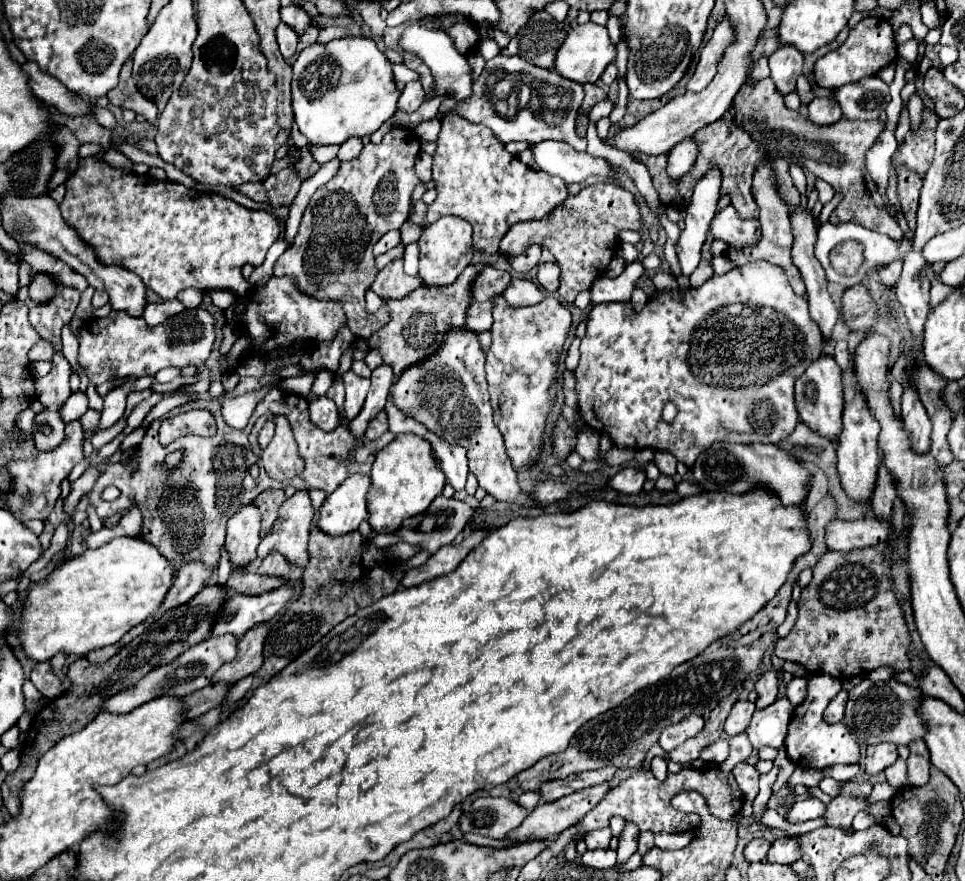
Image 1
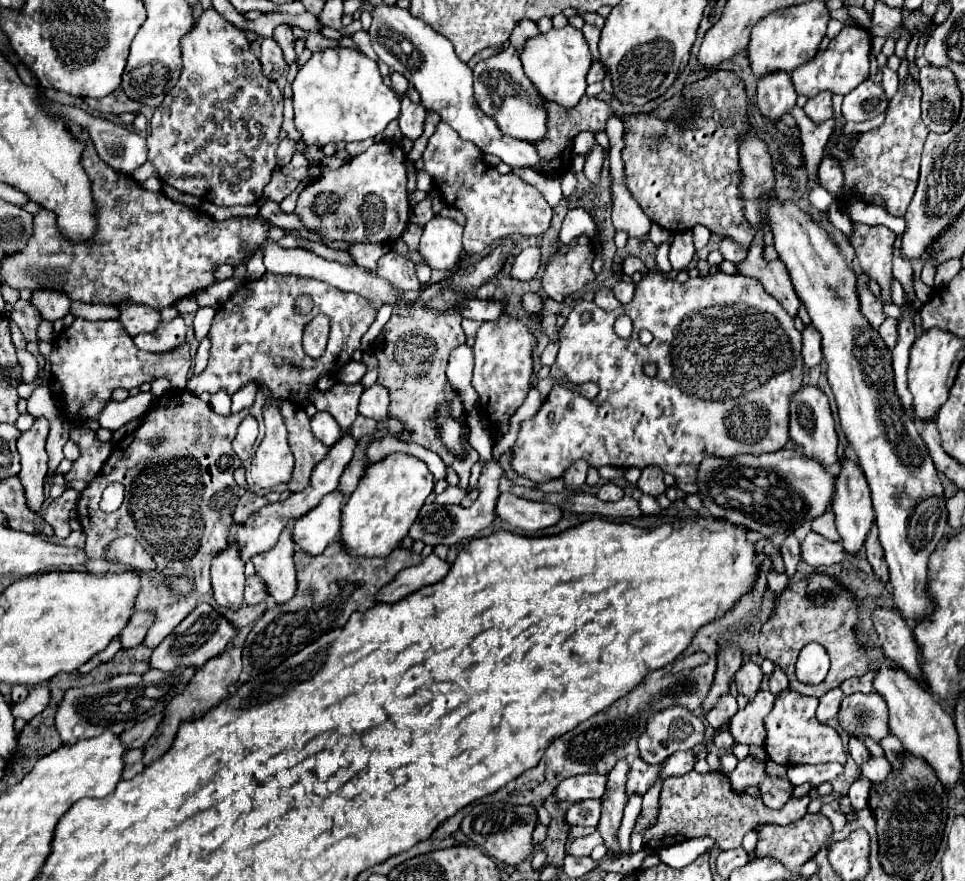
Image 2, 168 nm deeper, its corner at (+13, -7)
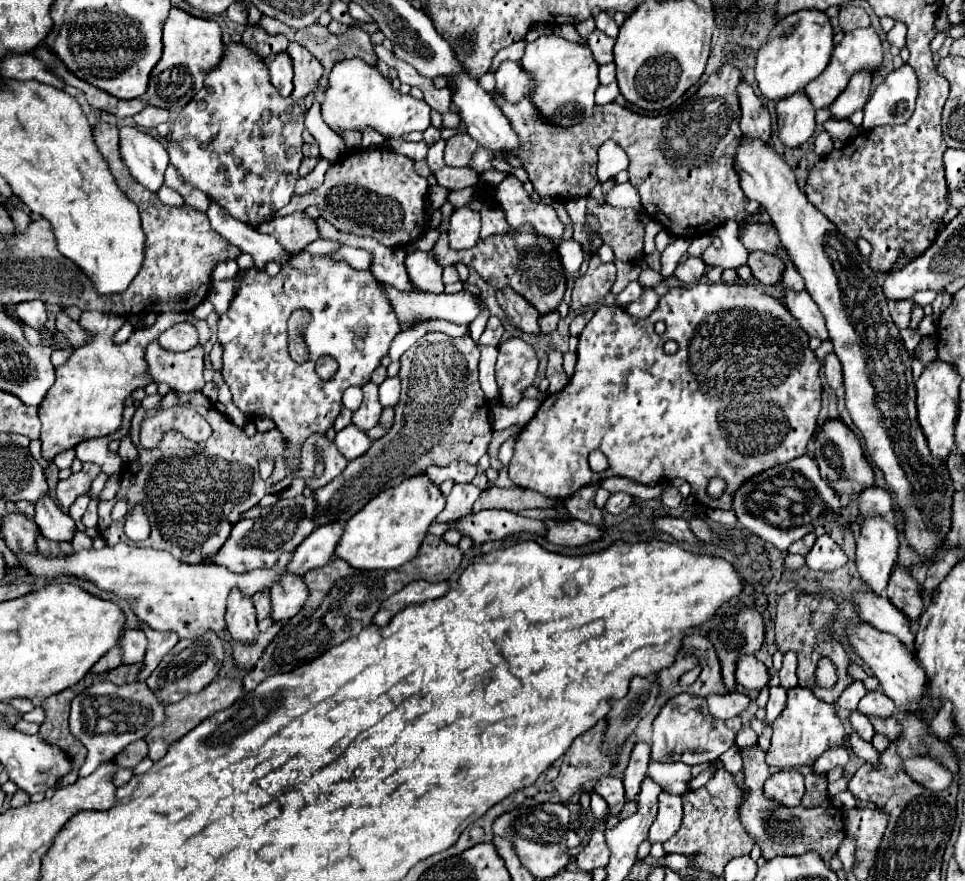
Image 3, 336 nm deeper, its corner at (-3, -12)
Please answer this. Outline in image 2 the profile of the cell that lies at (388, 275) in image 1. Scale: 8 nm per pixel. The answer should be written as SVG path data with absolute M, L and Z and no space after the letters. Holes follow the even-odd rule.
M390 251L378 259L376 275L380 275L382 279L388 279L394 287L400 287L404 291L406 289L420 291L422 287L422 283L416 277L414 263L396 251Z

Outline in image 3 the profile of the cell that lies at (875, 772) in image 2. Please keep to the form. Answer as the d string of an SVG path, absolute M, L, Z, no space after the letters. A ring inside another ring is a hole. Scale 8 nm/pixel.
M852 732L852 734L848 736L848 742L850 742L852 752L854 752L856 756L864 758L864 760L866 760L868 764L872 764L872 766L880 766L880 754L876 752L876 748L874 748L870 742L860 740L860 736L858 736L856 732Z

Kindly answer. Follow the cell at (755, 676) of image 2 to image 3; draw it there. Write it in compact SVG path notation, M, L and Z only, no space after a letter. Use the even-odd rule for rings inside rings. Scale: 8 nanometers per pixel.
M742 656L738 660L738 668L736 668L736 682L744 688L744 690L756 690L760 692L762 688L768 686L768 668L756 660L754 656Z

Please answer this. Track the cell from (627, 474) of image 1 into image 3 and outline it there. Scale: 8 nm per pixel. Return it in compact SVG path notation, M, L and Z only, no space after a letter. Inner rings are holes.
M616 492L616 494L612 494L612 496L608 498L608 502L606 502L604 508L606 508L610 514L620 514L620 512L624 512L630 504L632 504L632 496L628 496L628 494L624 494L624 492Z

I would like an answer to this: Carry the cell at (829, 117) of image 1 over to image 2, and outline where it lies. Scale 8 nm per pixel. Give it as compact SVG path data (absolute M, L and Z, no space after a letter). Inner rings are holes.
M822 91L816 97L808 99L808 103L804 105L804 111L814 123L822 123L826 119L832 119L832 93Z

